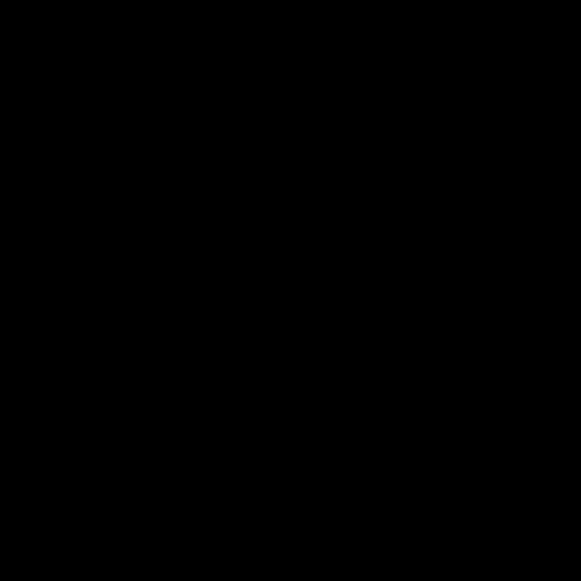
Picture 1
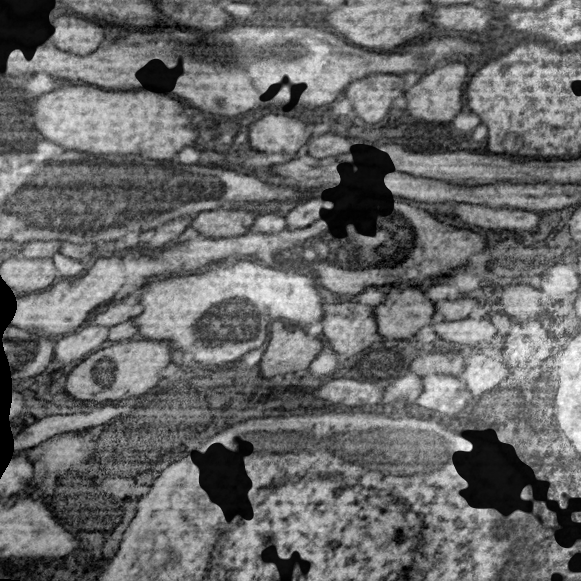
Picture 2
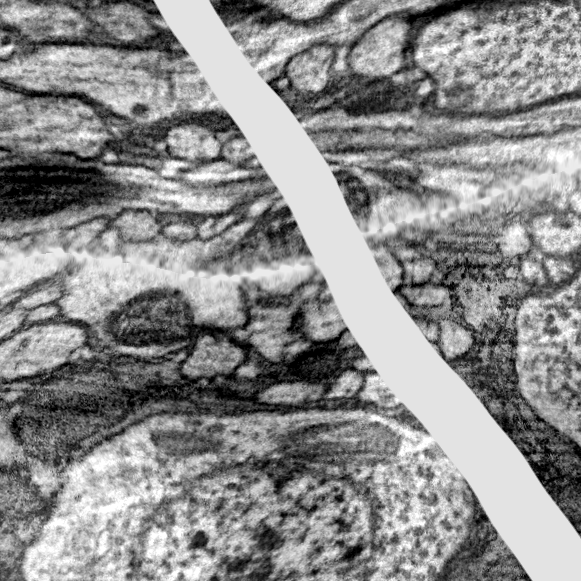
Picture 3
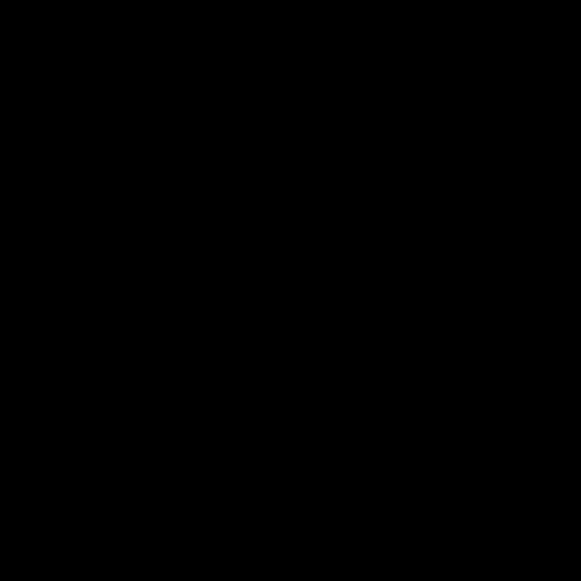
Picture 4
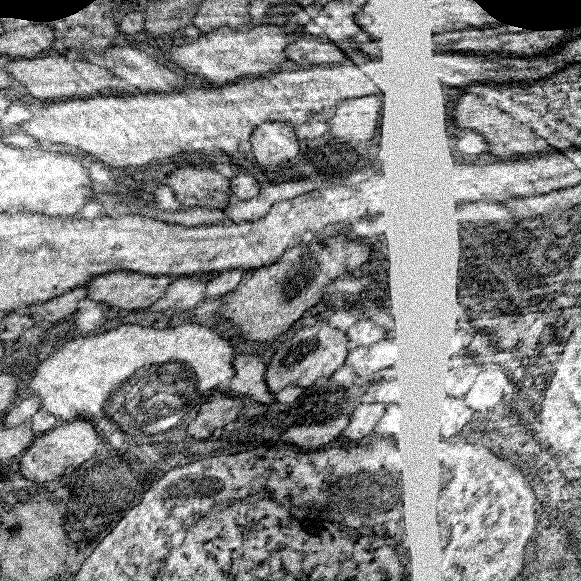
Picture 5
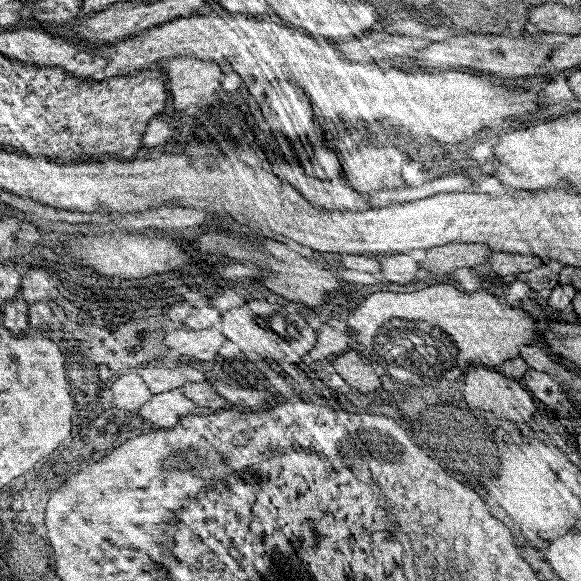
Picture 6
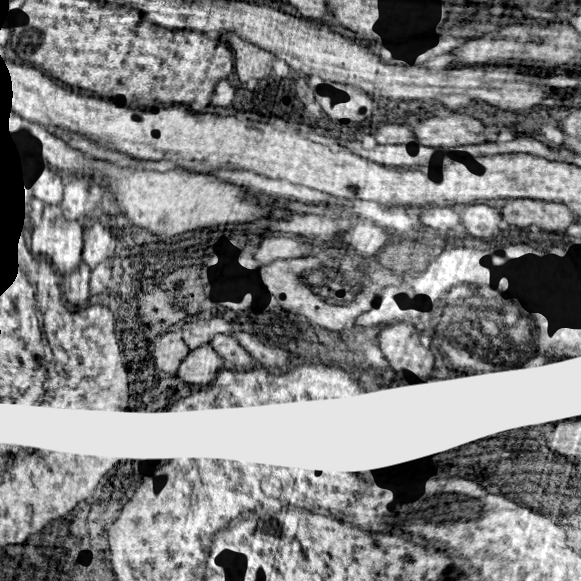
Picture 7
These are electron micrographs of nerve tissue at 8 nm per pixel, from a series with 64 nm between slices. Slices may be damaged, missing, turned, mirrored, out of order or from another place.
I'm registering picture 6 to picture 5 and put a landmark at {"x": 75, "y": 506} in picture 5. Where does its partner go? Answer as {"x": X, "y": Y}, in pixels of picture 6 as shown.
{"x": 489, "y": 452}

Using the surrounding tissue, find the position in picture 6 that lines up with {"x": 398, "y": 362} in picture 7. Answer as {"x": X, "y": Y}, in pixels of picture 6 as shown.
{"x": 356, "y": 382}

